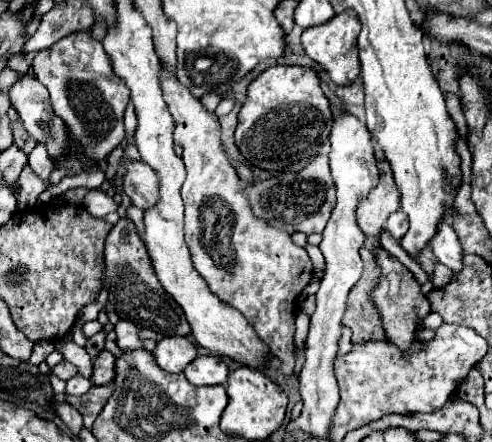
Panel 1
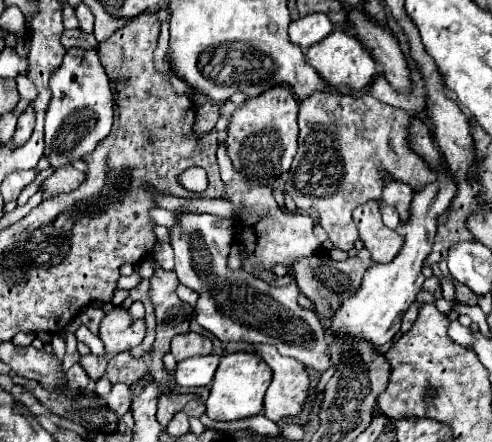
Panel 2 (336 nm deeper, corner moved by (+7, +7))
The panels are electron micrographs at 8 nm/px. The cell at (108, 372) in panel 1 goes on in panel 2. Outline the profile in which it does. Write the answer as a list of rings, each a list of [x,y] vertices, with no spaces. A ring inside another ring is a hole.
[[[116,306],[112,312],[104,316],[98,336],[106,346],[106,354],[114,356],[118,352],[138,346],[144,334],[146,334],[146,320],[132,318],[128,308]]]

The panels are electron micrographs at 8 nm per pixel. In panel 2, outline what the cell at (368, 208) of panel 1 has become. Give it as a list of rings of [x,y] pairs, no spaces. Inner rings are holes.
[[[366,202],[354,210],[354,222],[360,230],[360,238],[374,262],[390,262],[400,252],[404,238],[384,226],[380,208],[376,202]]]

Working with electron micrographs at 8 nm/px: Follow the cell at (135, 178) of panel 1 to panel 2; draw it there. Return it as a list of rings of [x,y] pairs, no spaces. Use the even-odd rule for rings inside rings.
[[[182,214],[180,222],[170,228],[170,244],[176,254],[176,274],[178,280],[198,292],[198,302],[194,306],[196,320],[202,328],[212,332],[222,342],[250,342],[250,344],[272,344],[284,356],[294,356],[304,366],[314,368],[316,372],[324,372],[330,366],[330,346],[324,338],[324,326],[320,324],[316,312],[304,310],[298,306],[298,288],[296,284],[288,284],[282,288],[274,288],[260,278],[248,276],[244,270],[228,270],[226,250],[230,250],[234,242],[234,228],[230,218],[218,218],[214,214]]]

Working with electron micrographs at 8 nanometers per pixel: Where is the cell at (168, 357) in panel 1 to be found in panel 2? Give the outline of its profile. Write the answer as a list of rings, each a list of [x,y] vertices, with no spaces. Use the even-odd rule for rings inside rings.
[[[186,332],[186,334],[178,334],[172,338],[170,352],[174,354],[178,362],[182,362],[196,354],[212,354],[212,342],[202,334]]]

